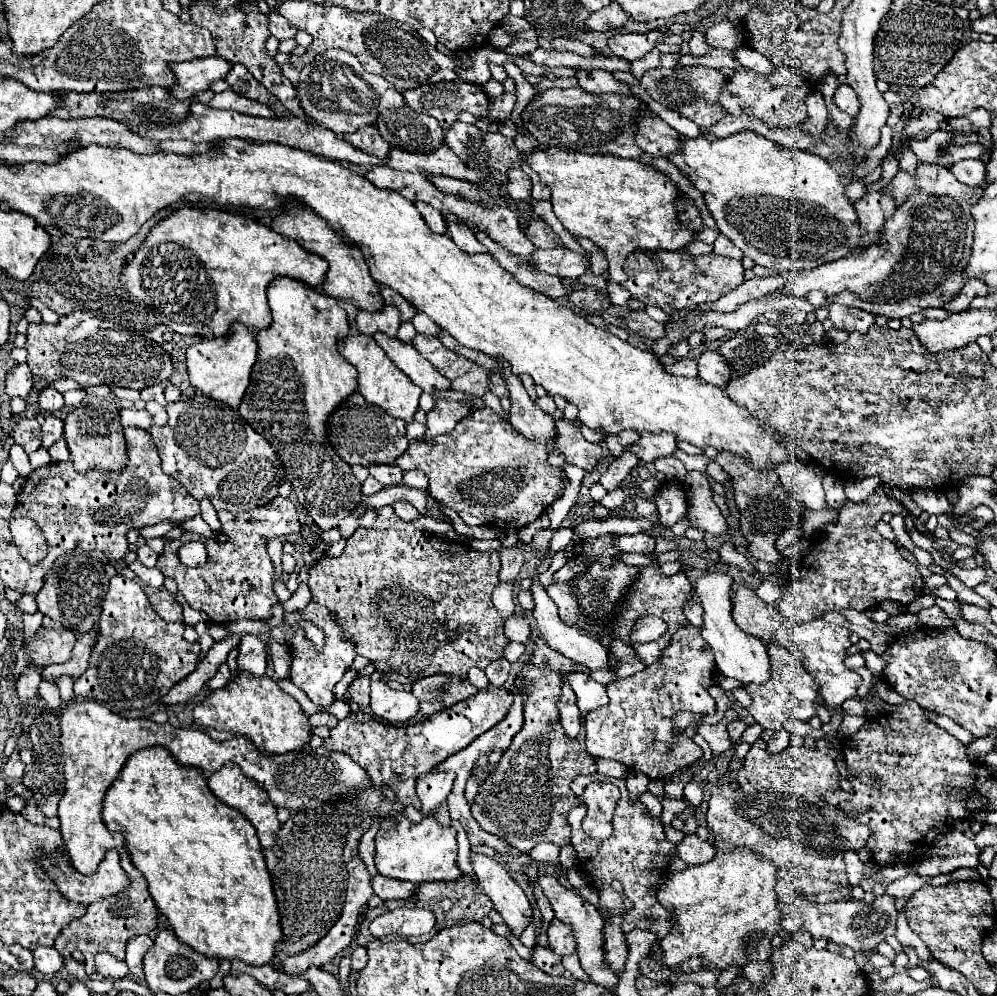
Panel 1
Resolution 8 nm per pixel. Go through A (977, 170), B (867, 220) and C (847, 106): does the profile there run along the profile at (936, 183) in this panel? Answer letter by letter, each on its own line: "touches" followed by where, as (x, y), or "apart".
A: touches (961, 181)
B: touches (889, 197)
C: apart

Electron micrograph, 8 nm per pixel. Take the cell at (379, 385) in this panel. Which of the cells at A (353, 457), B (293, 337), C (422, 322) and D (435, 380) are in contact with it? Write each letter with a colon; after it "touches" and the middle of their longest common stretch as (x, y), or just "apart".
A: touches (380, 407)
B: touches (348, 361)
C: apart
D: touches (396, 365)

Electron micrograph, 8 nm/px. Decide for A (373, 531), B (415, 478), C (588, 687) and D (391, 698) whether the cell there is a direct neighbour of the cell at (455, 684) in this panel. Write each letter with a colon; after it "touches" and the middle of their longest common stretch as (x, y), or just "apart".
A: touches (439, 673)
B: apart
C: apart
D: touches (417, 700)

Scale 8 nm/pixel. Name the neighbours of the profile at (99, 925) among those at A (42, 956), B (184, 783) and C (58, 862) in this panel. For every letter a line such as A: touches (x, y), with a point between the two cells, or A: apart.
A: touches (58, 951)
B: touches (144, 879)
C: touches (124, 888)

